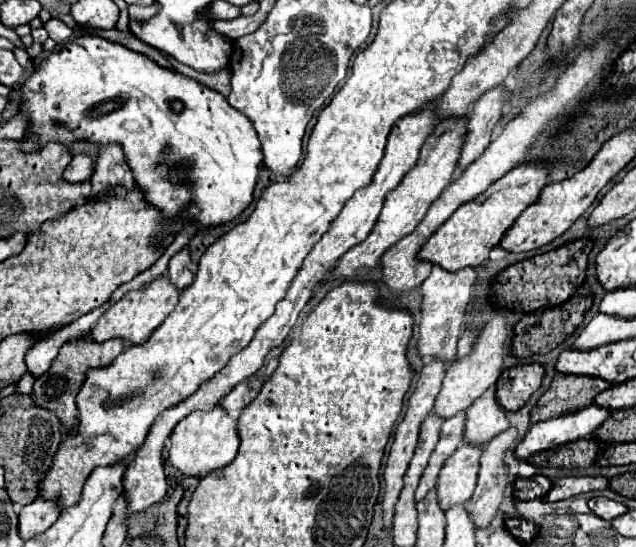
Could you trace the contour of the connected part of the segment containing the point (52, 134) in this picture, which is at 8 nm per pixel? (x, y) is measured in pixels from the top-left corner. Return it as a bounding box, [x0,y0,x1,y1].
[19,35,263,233]

